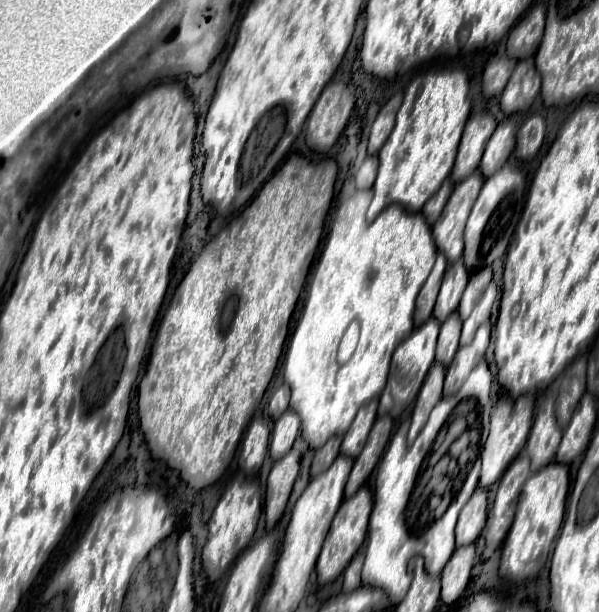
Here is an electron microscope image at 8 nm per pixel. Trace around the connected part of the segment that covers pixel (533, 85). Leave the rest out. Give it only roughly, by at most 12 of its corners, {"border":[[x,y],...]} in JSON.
{"border":[[535,60],[517,62],[503,94],[505,114],[527,110],[541,78]]}

